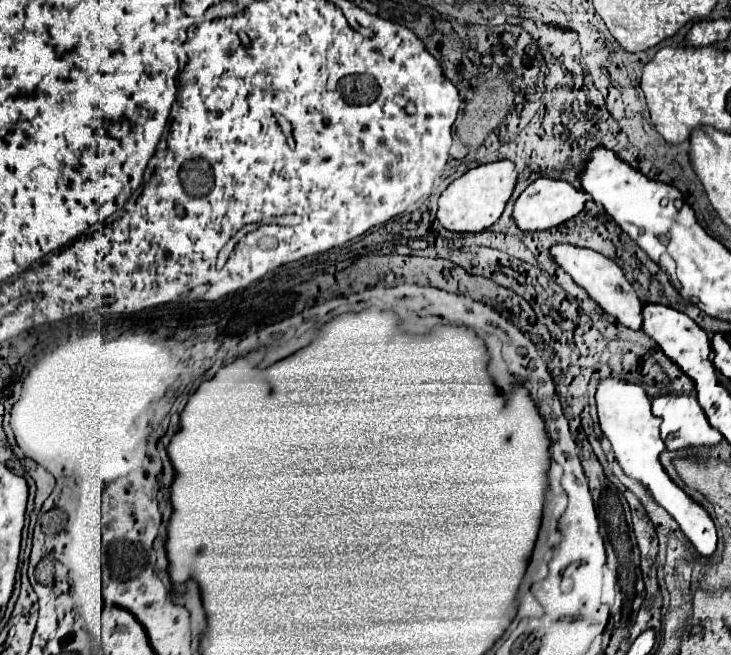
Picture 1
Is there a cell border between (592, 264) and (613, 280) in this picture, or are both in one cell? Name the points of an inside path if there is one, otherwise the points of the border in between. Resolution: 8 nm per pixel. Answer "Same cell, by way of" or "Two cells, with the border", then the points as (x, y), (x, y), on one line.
Same cell, by way of (600, 277)

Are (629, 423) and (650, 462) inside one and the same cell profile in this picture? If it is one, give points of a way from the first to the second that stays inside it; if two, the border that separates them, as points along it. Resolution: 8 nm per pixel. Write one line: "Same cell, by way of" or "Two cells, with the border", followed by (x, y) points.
Same cell, by way of (637, 443)

